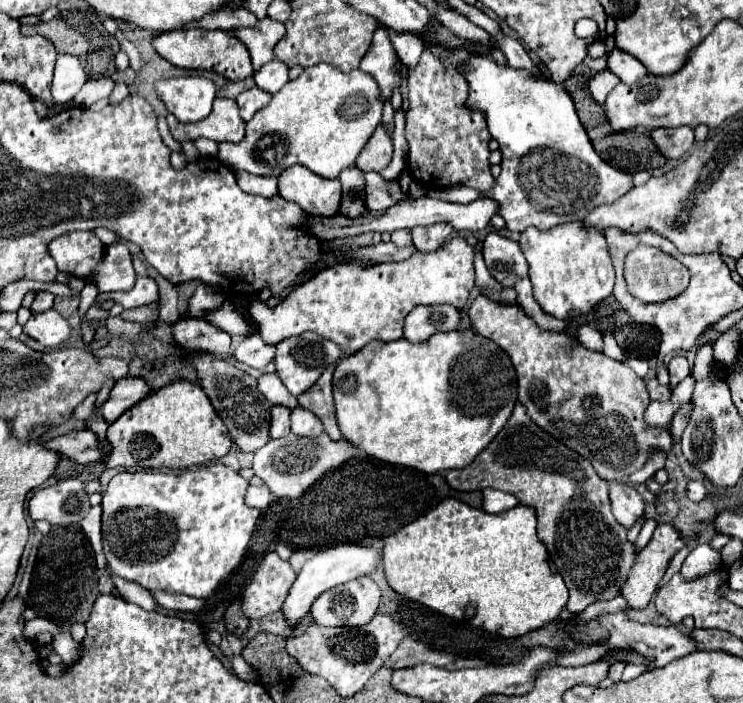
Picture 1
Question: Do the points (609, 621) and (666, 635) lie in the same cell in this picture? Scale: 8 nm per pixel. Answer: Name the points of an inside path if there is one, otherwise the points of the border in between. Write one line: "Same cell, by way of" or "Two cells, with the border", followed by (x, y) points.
Same cell, by way of (614, 618), (629, 629)

